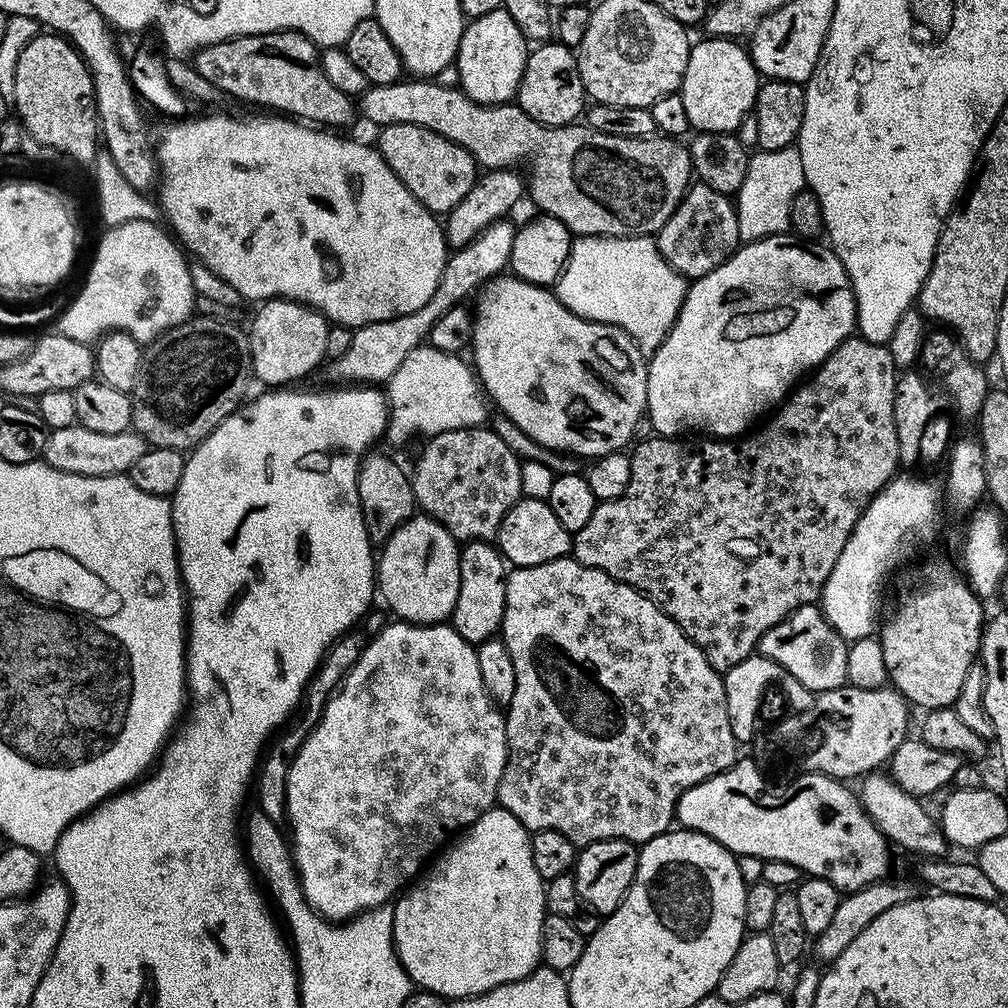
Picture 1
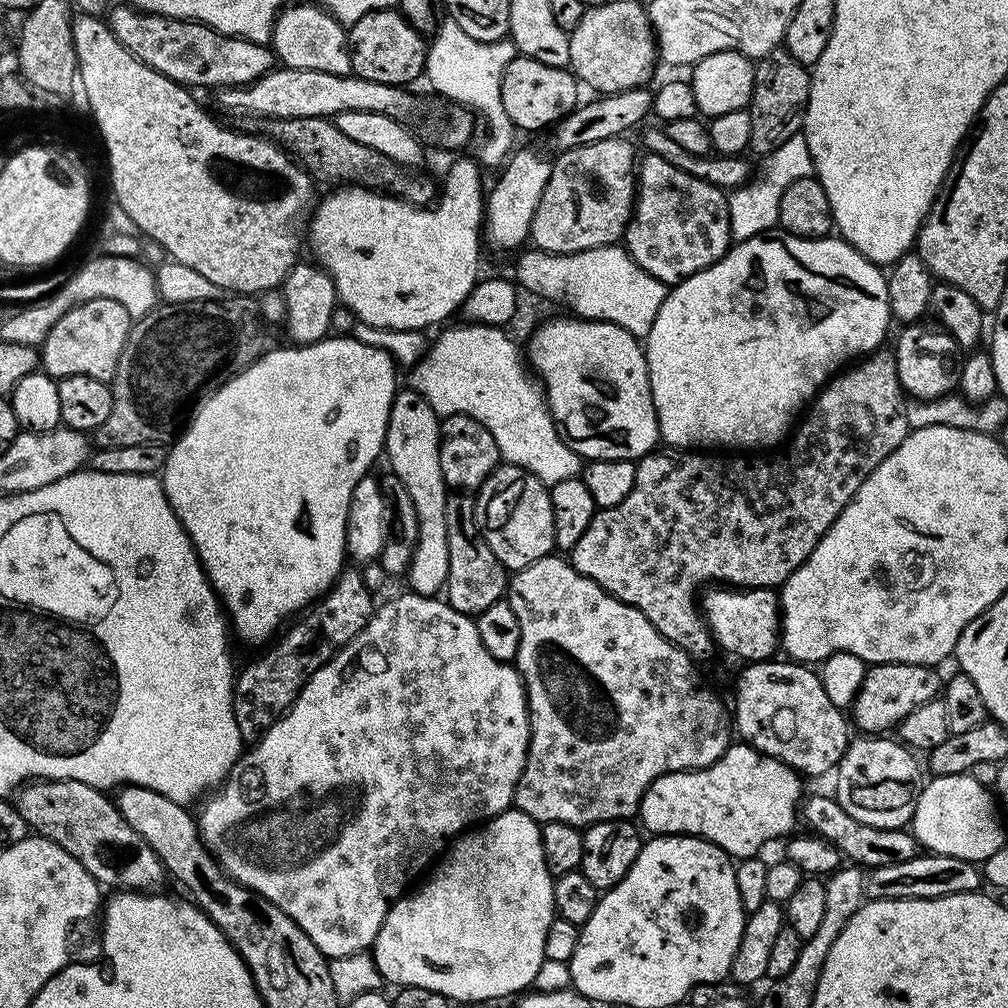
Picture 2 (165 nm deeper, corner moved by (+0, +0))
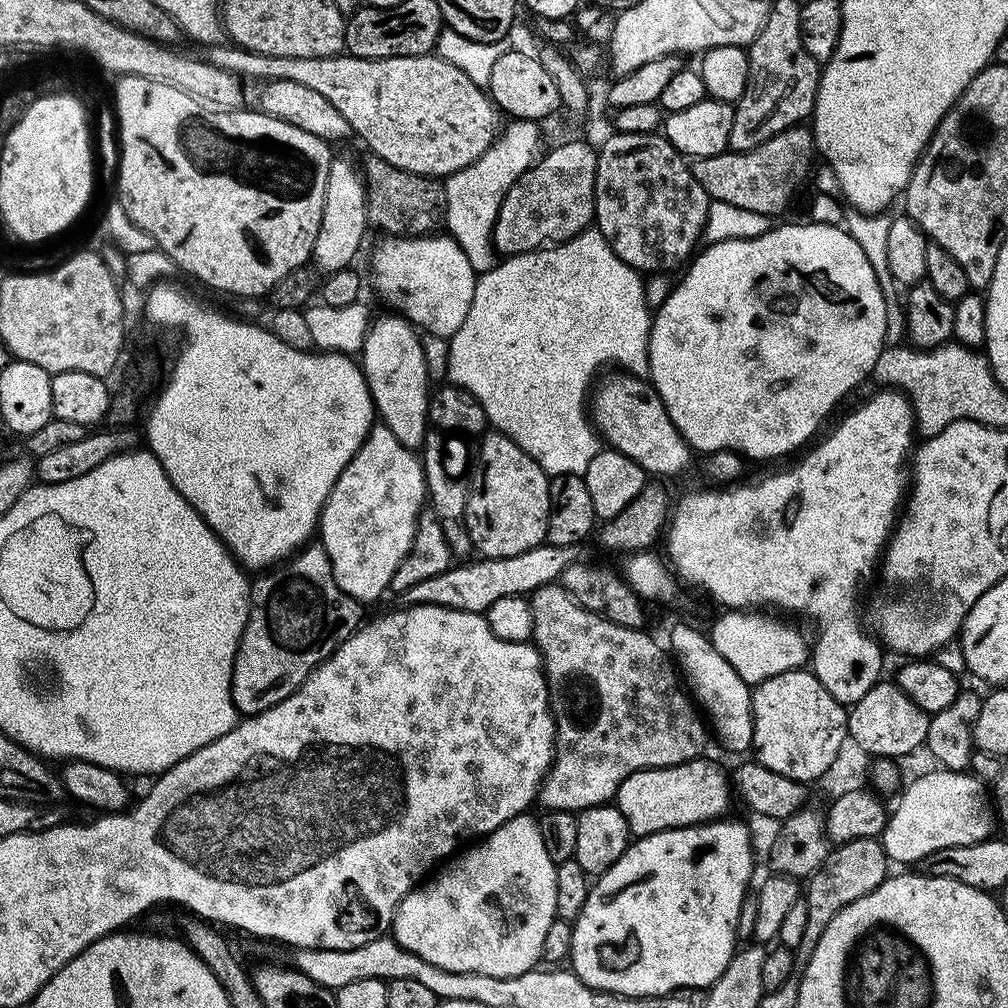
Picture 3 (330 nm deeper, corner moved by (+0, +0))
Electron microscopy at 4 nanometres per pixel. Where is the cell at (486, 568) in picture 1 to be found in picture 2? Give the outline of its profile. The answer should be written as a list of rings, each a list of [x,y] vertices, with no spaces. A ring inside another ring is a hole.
[[[449,495],[446,502],[446,546],[450,546],[450,570],[446,585],[446,599],[450,607],[475,618],[482,610],[494,606],[494,602],[505,599],[510,572],[502,562],[498,562],[494,550],[490,550],[476,518],[476,501],[471,495]]]

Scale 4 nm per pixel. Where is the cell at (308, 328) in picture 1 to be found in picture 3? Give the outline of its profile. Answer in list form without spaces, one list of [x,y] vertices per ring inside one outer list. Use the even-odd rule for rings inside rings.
[[[337,155],[330,166],[330,178],[326,186],[326,202],[322,206],[322,222],[318,226],[318,238],[314,238],[311,263],[317,273],[327,274],[349,267],[352,259],[364,244],[364,231],[369,231],[368,190],[358,164]]]

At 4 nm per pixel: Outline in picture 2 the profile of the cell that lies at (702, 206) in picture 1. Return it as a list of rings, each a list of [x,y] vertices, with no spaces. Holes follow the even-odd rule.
[[[648,154],[639,161],[638,203],[633,211],[632,220],[624,230],[622,244],[627,248],[633,262],[642,266],[646,274],[658,278],[666,286],[675,286],[718,262],[727,254],[733,243],[725,189],[714,186],[702,178],[694,178],[694,174],[678,170],[678,166],[670,166],[666,158]]]

